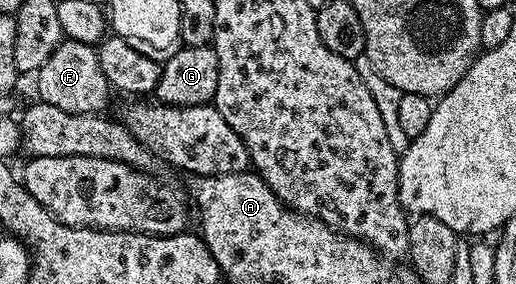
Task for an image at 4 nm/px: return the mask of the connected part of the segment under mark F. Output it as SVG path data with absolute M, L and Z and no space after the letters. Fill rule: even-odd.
M64 39L57 49L53 49L49 61L41 65L34 79L35 87L39 90L38 98L49 105L57 105L57 109L65 109L65 113L93 115L102 112L107 98L113 95L105 73L101 73L98 50L72 39Z

